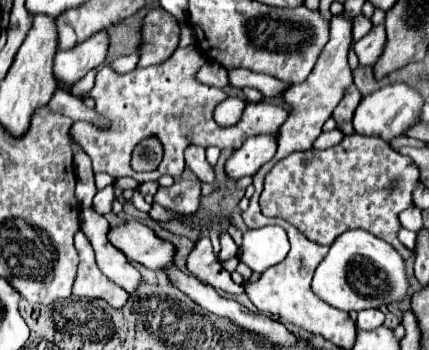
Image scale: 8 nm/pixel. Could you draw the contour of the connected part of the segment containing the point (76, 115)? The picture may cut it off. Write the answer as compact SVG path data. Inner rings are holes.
M57 88L47 104L53 112L59 112L63 116L69 116L71 120L87 120L87 122L93 122L93 124L99 124L103 126L105 122L97 118L95 110L89 110L83 100L75 98L71 92L67 92L65 88Z

